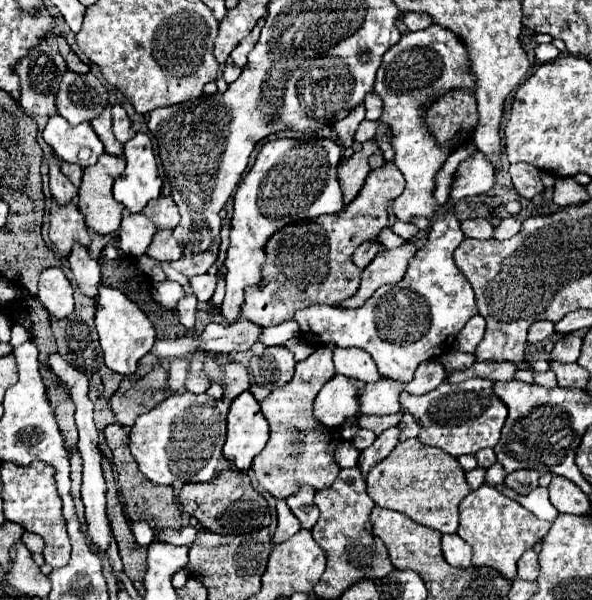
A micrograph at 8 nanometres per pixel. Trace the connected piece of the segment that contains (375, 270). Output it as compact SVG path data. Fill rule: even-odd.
M405 241L401 247L391 249L391 251L383 251L379 253L363 271L361 277L361 287L359 291L349 297L347 301L343 301L343 307L359 307L361 303L365 303L375 289L379 289L385 283L397 283L403 279L407 267L409 267L409 259L415 257L415 253L419 251L417 241Z

